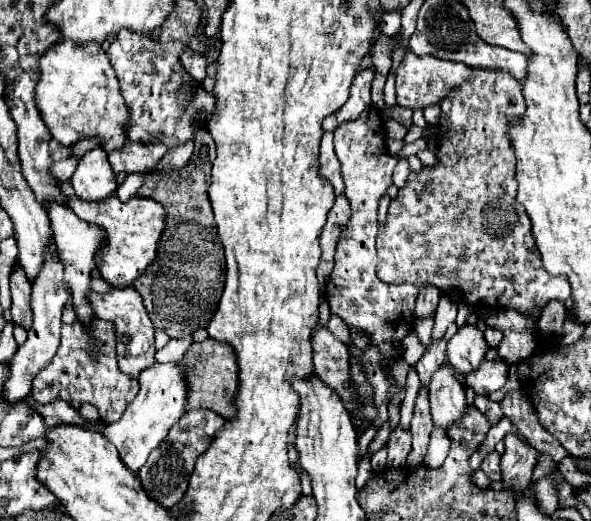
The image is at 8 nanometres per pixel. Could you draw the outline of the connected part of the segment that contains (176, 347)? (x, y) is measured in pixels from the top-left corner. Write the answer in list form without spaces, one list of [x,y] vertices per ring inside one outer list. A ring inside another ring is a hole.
[[[189,335],[181,339],[170,339],[166,346],[156,352],[156,362],[166,363],[181,360],[191,344]]]

